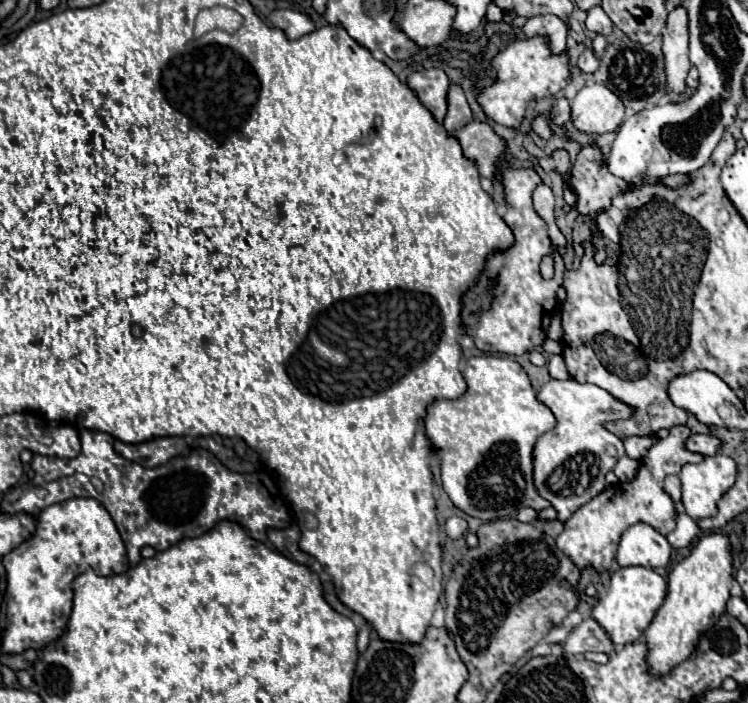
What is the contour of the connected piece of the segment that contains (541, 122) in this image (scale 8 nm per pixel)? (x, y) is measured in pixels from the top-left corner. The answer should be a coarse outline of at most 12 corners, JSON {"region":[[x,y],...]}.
{"region":[[537,116],[531,122],[533,132],[541,140],[553,136],[547,116]]}

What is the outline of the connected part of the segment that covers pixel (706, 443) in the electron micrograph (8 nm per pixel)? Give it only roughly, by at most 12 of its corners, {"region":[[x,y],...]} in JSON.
{"region":[[693,434],[689,450],[713,456],[723,446],[717,436]]}

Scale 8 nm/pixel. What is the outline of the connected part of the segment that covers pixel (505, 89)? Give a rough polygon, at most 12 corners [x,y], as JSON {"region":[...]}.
{"region":[[547,36],[509,42],[477,102],[491,120],[521,126],[531,100],[571,82],[567,50]]}

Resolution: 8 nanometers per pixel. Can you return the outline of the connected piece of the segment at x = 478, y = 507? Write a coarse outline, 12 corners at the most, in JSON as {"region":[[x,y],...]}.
{"region":[[467,360],[427,436],[455,508],[491,522],[551,506],[533,446],[555,426],[527,372]]}

